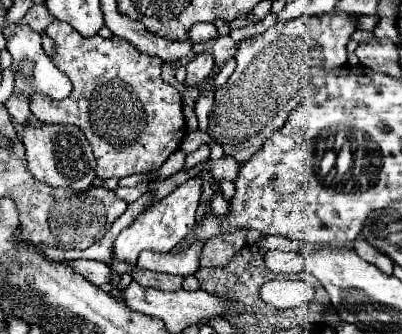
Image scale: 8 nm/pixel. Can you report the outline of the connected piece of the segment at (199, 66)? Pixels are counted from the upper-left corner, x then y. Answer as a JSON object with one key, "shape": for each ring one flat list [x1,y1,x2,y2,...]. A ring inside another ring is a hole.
{"shape":[[199,54,187,64,187,78,185,86,197,86,201,84,213,70,213,56,211,54]]}

